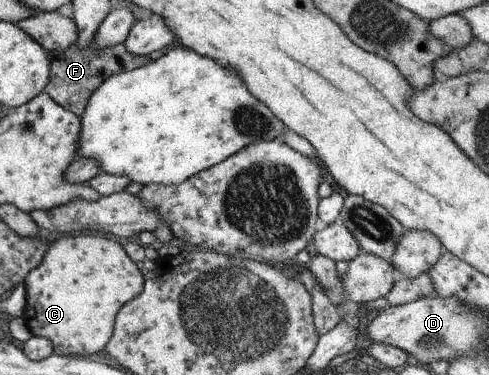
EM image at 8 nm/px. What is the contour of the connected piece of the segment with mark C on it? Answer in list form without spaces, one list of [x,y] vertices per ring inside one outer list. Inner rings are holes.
[[[99,234],[76,237],[69,235],[56,239],[47,247],[41,265],[27,273],[27,278],[23,281],[27,295],[23,319],[32,336],[42,336],[53,343],[57,356],[85,356],[103,351],[111,340],[119,309],[143,291],[141,265],[131,261],[116,239]]]

